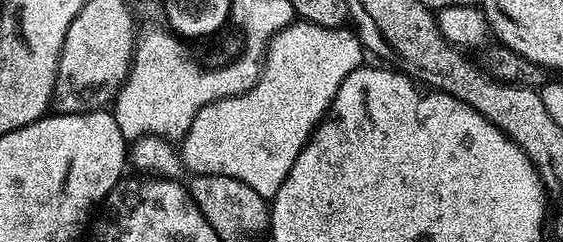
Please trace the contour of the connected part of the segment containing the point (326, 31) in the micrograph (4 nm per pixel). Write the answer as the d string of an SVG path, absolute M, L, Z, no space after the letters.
M298 20L280 30L270 39L266 48L266 59L262 62L262 73L258 76L256 86L239 96L229 96L212 102L192 118L188 134L180 141L181 167L186 172L198 175L227 175L252 186L253 190L264 197L273 198L284 186L292 162L304 150L310 135L318 123L329 112L340 82L348 78L357 68L363 67L364 49L357 31L349 27L325 28Z

